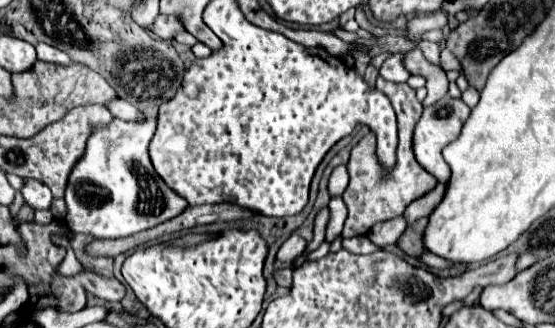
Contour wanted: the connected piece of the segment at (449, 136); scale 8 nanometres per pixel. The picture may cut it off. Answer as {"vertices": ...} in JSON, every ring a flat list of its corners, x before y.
{"vertices":[[445,95,441,101,437,101,435,105,427,107,415,127,415,133,413,133,413,151,415,151,415,159,419,161,419,165,423,169,427,169,431,175,437,177,439,183,447,183,449,181,449,165,443,161,441,157,441,149,451,143,453,139,459,137,461,133,461,127,463,127,463,121,469,117,471,109,461,101,461,99,453,99,449,95]]}

